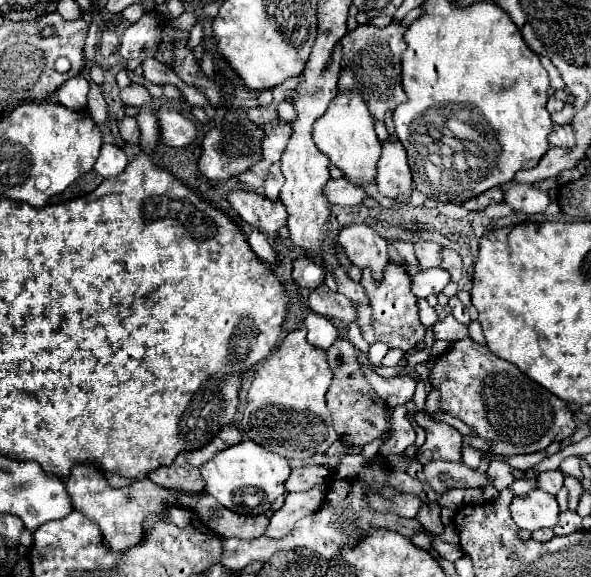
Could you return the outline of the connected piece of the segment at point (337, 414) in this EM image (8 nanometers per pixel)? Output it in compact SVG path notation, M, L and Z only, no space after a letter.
M338 338L326 350L326 356L328 356L328 364L334 372L332 384L330 384L328 394L326 394L326 402L328 402L328 410L332 414L334 430L338 432L338 440L342 444L348 444L348 446L366 446L374 438L378 438L386 432L386 416L384 416L386 414L386 402L382 402L380 396L366 382L366 378L360 370L362 366L358 362L356 348L352 346L350 340Z

